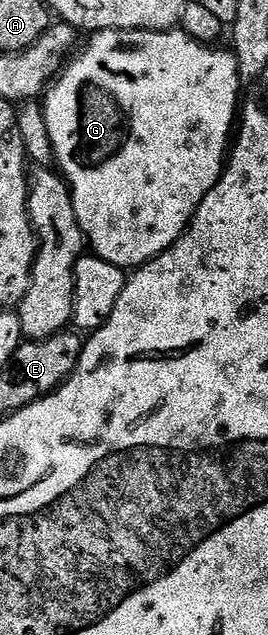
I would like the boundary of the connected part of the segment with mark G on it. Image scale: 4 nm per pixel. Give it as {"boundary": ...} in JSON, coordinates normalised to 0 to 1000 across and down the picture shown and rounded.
{"boundary":[[[649,44],[642,47],[366,47],[336,60],[347,61],[321,69],[317,80],[310,80],[310,72],[299,83],[291,83],[284,90],[246,102],[243,109],[213,118],[198,134],[187,135],[160,150],[160,172],[168,175],[175,214],[190,217],[190,233],[198,235],[209,266],[220,265],[243,272],[235,280],[257,294],[257,310],[272,313],[272,328],[280,331],[280,340],[287,342],[287,351],[295,353],[302,364],[317,369],[317,380],[328,392],[358,400],[362,405],[399,409],[433,419],[455,422],[507,422],[515,419],[537,419],[541,414],[560,413],[567,406],[586,406],[623,391],[638,391],[638,384],[653,384],[653,378],[668,378],[668,372],[690,364],[705,356],[705,348],[728,340],[728,334],[743,328],[757,309],[772,309],[772,302],[787,302],[787,296],[821,283],[825,269],[836,268],[847,254],[847,238],[862,230],[862,213],[877,205],[877,187],[892,180],[892,156],[903,153],[899,140],[907,140],[907,131],[899,117],[884,112],[884,91],[869,83],[851,77],[810,79],[825,76],[799,76],[791,71],[731,66],[713,57],[698,57],[668,44]]]}

